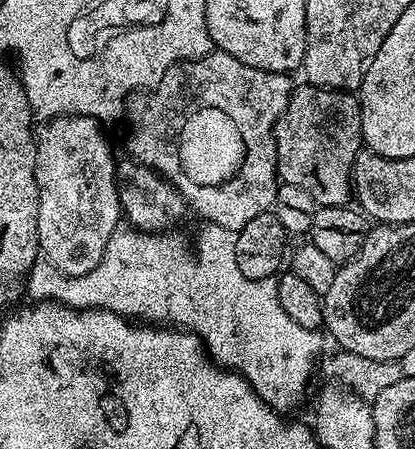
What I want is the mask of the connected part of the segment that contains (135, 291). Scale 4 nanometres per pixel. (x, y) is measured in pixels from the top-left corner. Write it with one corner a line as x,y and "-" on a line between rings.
205,222
200,225
202,228
197,232
197,241
193,244
193,252
189,252
189,248
187,245
184,244
183,241
180,240
179,237
173,236
177,234
154,234
151,232
138,232
136,230
128,230
129,232
124,232
124,230
118,230
114,232
113,237
109,239
107,242
107,250
103,250
103,258
99,262
99,266
95,266
95,270
87,270
87,274
83,274
82,276
63,276
60,272
56,270
48,270
49,272
45,272
46,265
44,263
38,262
34,264
33,268
29,271
28,277
25,282
24,291
26,293
29,292
34,301
41,302
48,297
50,301
56,302
58,304
66,304
69,308
102,308
103,310
107,310
108,312
114,312
115,314
119,314
120,316
124,316
126,318
132,318
134,321
137,322
152,322
154,325
161,326
161,325
169,325
169,326
176,326
178,329
187,331
187,332
196,332
197,336
200,338
201,343
205,345
210,357
216,363
220,364
223,368
228,368
231,372
238,372
241,377
243,377
249,385
253,388
253,393
262,400
264,404
270,404
271,407
277,409
279,412
285,414
288,413
288,408
293,408
296,406
297,403
300,402
301,399
305,396
305,391
309,388
309,379
312,378
313,372
315,376
315,369
318,367
319,361
322,359
323,351
321,352
321,340
320,335
317,332
312,332
311,330
307,330
303,326
299,326
299,322
295,322
291,319
289,315
285,313
283,310
283,306
279,306
279,290
277,289
277,281
274,278
263,278
262,280
252,280
251,278
243,278
243,270
239,270
239,262
235,258
235,242
237,241
236,235
231,230
227,230
223,226
215,226
214,224

